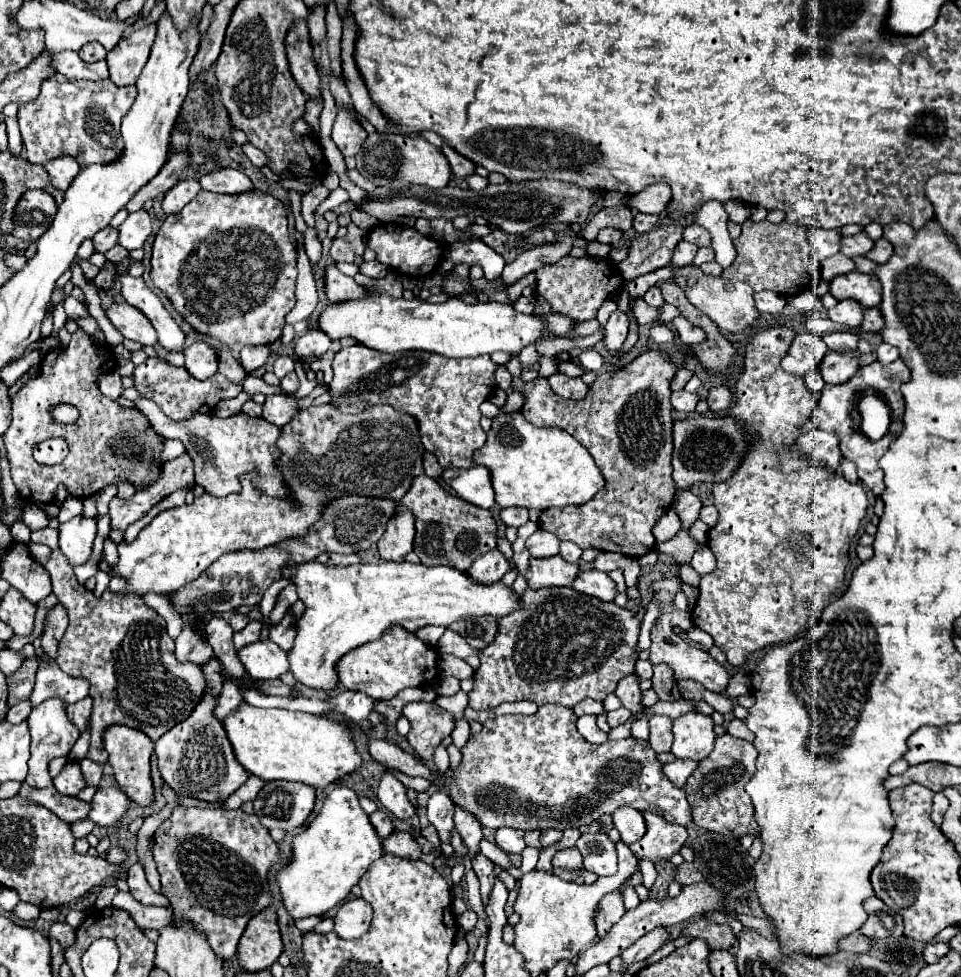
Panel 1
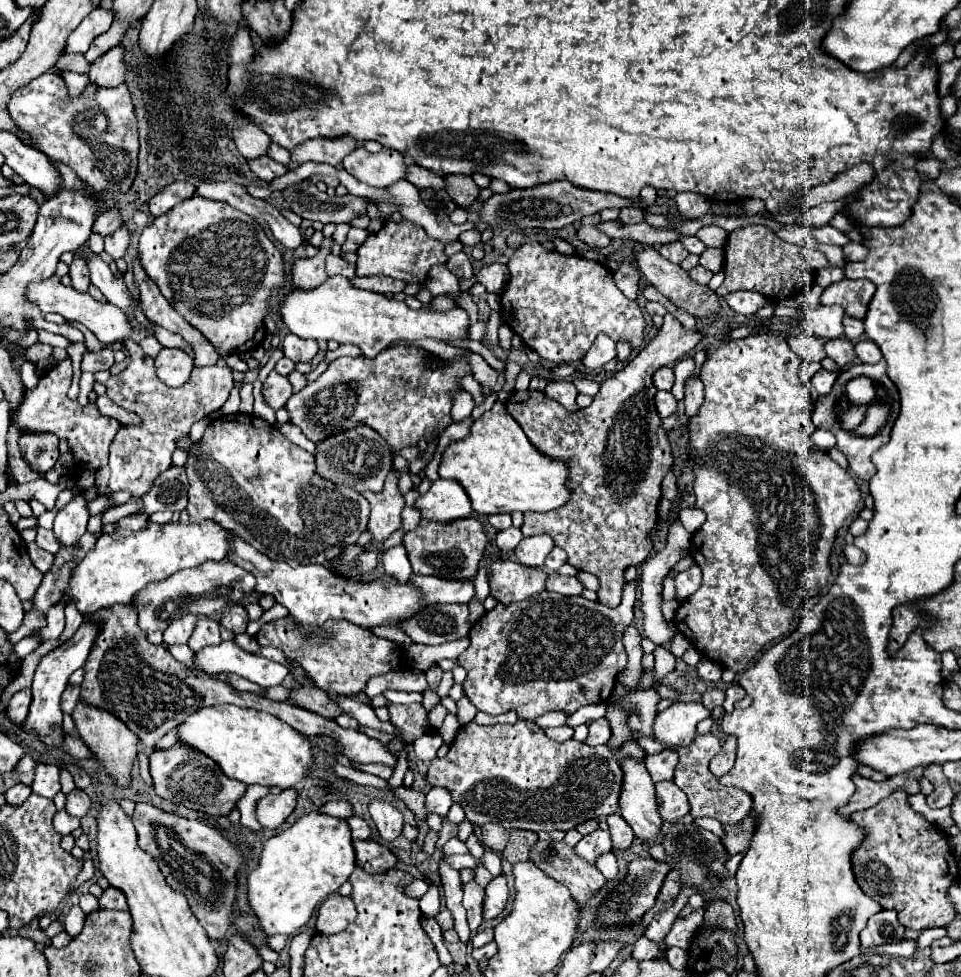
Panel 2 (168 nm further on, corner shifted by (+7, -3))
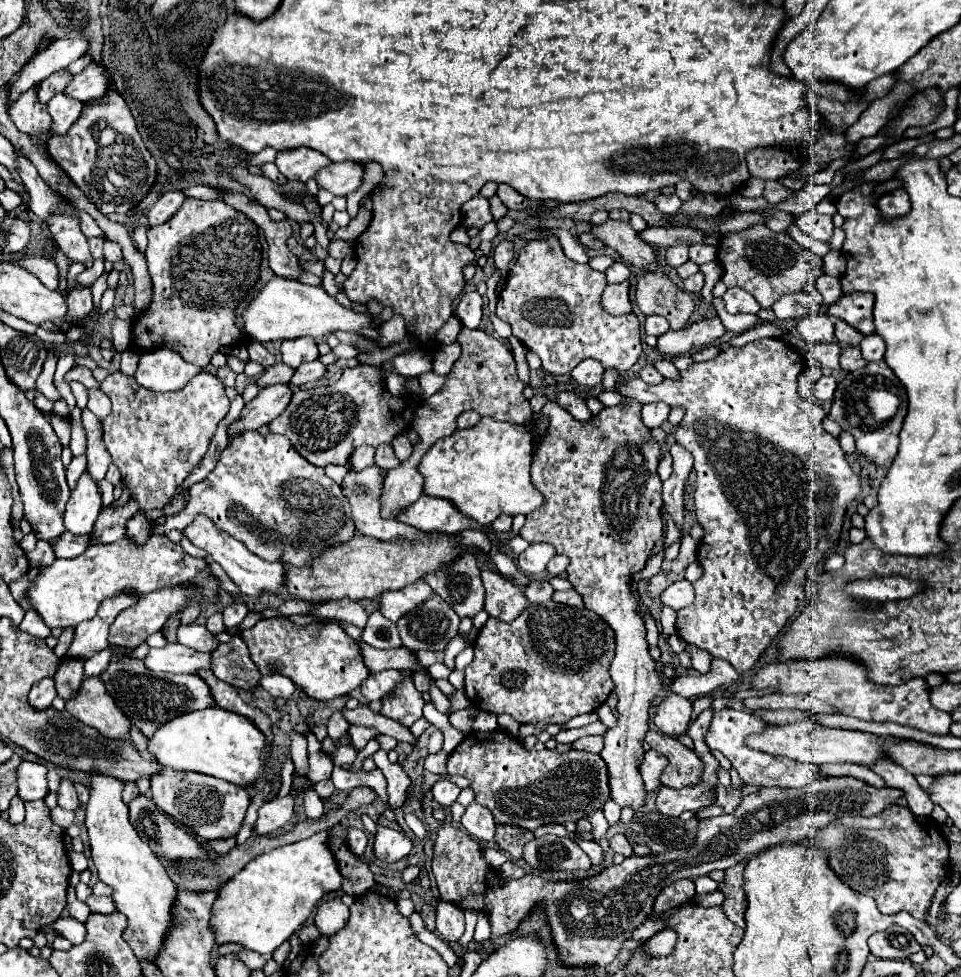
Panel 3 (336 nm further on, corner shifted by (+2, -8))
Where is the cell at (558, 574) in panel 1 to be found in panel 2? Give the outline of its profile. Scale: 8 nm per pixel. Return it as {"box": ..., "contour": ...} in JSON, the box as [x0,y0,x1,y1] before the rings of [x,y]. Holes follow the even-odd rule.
{"box":[489,559,547,603],"contour":[[[505,559],[495,561],[489,567],[491,571],[491,595],[497,597],[501,603],[523,601],[539,591],[545,589],[547,573],[537,567],[523,567],[517,561]]]}

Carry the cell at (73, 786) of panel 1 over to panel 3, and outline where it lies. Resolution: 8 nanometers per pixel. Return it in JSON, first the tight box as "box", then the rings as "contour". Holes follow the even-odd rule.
{"box":[16,760,48,800],"contour":[[[22,760],[16,768],[16,784],[18,784],[18,798],[20,800],[42,800],[48,792],[46,786],[46,766],[38,762]]]}

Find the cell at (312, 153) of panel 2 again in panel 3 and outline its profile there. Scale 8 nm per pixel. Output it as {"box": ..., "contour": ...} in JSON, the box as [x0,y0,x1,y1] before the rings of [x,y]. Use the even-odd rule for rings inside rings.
{"box":[274,148,330,182],"contour":[[[296,148],[292,152],[278,152],[274,164],[288,180],[306,182],[310,180],[320,168],[328,166],[330,160],[326,156],[320,156],[316,150],[308,148]]]}

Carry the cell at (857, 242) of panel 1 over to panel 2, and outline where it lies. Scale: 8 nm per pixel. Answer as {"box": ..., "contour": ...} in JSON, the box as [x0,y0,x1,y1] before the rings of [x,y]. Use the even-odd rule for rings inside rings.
{"box":[811,225,851,247],"contour":[[[823,225],[823,227],[819,227],[819,229],[811,229],[811,233],[813,233],[813,237],[815,237],[819,243],[825,243],[825,245],[845,247],[845,245],[851,243],[851,239],[849,239],[845,233],[841,233],[839,229],[835,229],[835,227],[831,227],[831,225]]]}

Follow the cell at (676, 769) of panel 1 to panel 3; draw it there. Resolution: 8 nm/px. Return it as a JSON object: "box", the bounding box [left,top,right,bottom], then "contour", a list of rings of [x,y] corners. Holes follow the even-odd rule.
{"box":[638,750,668,790],"contour":[[[646,750],[644,752],[644,758],[638,766],[642,778],[644,778],[644,786],[646,790],[658,790],[662,784],[660,784],[660,772],[664,770],[664,764],[668,764],[664,760],[664,756],[656,750]]]}

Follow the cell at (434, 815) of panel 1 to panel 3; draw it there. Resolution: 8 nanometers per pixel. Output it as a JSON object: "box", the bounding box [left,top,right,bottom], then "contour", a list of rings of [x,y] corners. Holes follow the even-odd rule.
{"box":[432,780,460,808],"contour":[[[438,780],[434,786],[432,786],[432,794],[434,794],[434,800],[442,806],[442,808],[448,808],[460,794],[460,788],[450,782],[450,780]]]}

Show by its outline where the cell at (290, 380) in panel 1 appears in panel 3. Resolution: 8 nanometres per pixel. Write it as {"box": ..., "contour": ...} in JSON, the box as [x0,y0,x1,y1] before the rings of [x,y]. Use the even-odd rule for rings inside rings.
{"box":[228,384,292,436],"contour":[[[274,384],[260,390],[260,394],[248,402],[238,416],[236,422],[228,426],[228,436],[240,436],[246,430],[258,430],[260,426],[268,424],[268,420],[274,420],[284,412],[288,406],[288,400],[292,398],[292,390],[288,384]]]}

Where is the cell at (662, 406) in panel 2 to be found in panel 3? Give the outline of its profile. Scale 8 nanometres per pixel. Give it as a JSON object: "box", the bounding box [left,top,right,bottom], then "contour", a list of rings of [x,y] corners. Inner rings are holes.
{"box":[640,402,670,428],"contour":[[[660,402],[644,404],[642,410],[640,410],[640,416],[642,416],[642,422],[644,422],[646,428],[660,426],[662,422],[666,422],[668,414],[670,414],[670,408],[666,404],[660,404]]]}

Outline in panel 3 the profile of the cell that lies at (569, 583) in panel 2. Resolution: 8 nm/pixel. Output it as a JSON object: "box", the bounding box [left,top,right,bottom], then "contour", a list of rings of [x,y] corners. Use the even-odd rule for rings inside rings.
{"box":[524,580,552,604],"contour":[[[536,580],[536,582],[530,582],[526,588],[524,588],[524,596],[528,598],[530,604],[542,604],[546,600],[552,598],[552,586],[546,582],[546,580]]]}

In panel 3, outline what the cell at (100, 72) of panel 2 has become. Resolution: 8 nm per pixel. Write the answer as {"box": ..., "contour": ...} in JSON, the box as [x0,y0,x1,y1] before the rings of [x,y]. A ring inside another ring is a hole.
{"box":[62,64,108,104],"contour":[[[92,64],[82,74],[74,76],[72,84],[68,84],[62,90],[62,94],[70,96],[74,100],[80,100],[84,104],[84,102],[88,102],[92,98],[102,96],[106,92],[106,84],[108,84],[108,80],[106,80],[104,68],[100,68],[98,64]]]}

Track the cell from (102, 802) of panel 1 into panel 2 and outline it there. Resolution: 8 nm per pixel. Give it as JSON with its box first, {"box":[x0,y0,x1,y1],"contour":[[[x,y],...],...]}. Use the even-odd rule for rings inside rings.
{"box":[65,789,91,817],"contour":[[[75,789],[75,791],[71,791],[69,795],[67,795],[67,805],[65,805],[65,809],[71,813],[71,815],[75,815],[75,817],[85,817],[87,813],[89,813],[89,809],[91,809],[91,797],[85,793],[85,791],[81,791],[81,789]]]}

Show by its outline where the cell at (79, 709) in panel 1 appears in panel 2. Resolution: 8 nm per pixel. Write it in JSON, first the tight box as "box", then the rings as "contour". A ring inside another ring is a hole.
{"box":[61,687,79,715],"contour":[[[67,687],[65,693],[63,693],[63,703],[61,703],[61,711],[65,715],[71,715],[71,711],[75,709],[79,701],[79,687]]]}

